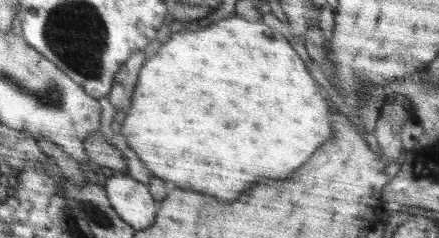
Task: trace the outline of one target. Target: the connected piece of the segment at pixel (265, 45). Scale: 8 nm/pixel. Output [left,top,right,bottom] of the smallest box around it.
[120,16,331,200]

